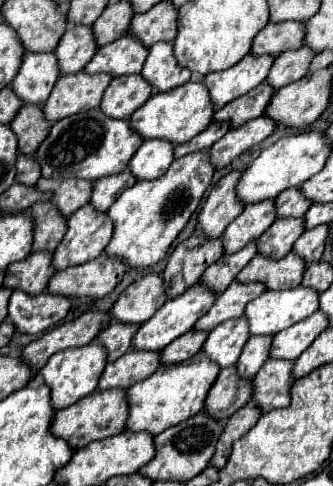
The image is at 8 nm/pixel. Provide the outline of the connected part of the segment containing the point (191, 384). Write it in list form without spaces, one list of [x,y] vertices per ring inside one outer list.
[[[203,352],[195,354],[191,360],[179,362],[179,364],[165,364],[149,378],[141,380],[139,384],[131,386],[127,390],[129,394],[129,418],[127,418],[127,430],[141,432],[147,430],[153,436],[195,416],[203,410],[205,398],[213,382],[217,380],[219,366],[209,358],[205,358]]]

